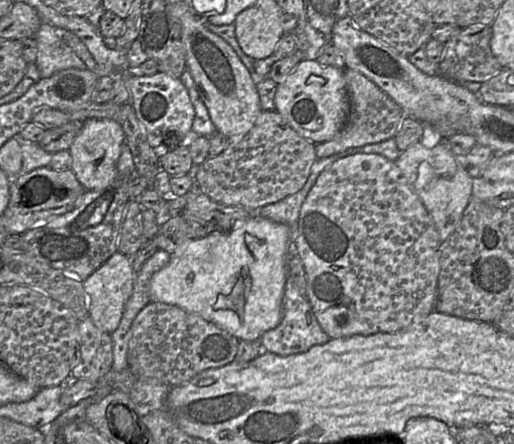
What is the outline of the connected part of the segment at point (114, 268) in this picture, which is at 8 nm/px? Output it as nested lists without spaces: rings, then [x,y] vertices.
[[[117,251],[83,281],[89,301],[89,317],[103,332],[111,334],[119,326],[125,305],[133,291],[135,278],[131,258]]]

